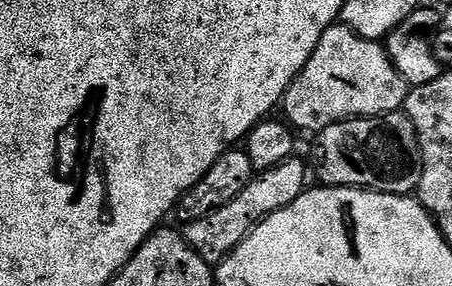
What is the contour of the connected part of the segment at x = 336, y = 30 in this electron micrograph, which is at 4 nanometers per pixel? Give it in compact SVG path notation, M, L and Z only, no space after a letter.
M336 23L327 28L325 35L321 35L321 43L317 43L309 63L305 63L283 96L281 109L287 112L286 120L296 130L318 131L338 121L352 121L355 117L373 118L398 114L406 106L408 92L407 82L395 69L395 64L380 42L367 41L364 37L358 37L346 25Z

